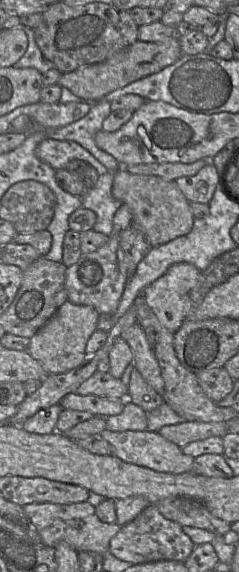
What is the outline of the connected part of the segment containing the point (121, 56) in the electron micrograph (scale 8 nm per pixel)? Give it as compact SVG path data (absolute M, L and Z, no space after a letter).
M178 37L161 42L137 40L101 63L81 67L69 73L62 73L58 84L69 89L80 98L100 99L118 88L161 71L165 67L174 64L181 57L182 51Z

